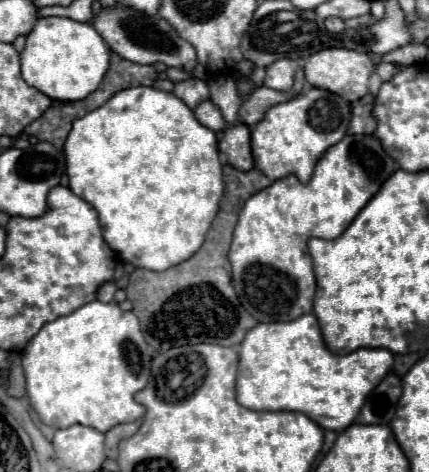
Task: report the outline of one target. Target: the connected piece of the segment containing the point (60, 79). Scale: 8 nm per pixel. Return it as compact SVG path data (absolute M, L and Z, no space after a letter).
M64 17L38 19L26 35L26 45L20 53L22 79L58 101L80 101L92 93L108 71L108 45L98 35L92 23L78 23Z

